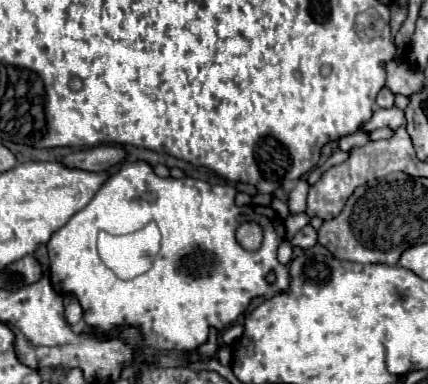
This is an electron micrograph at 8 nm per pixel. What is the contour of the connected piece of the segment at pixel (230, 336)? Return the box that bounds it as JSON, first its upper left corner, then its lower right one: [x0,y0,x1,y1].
[222,324,244,344]

